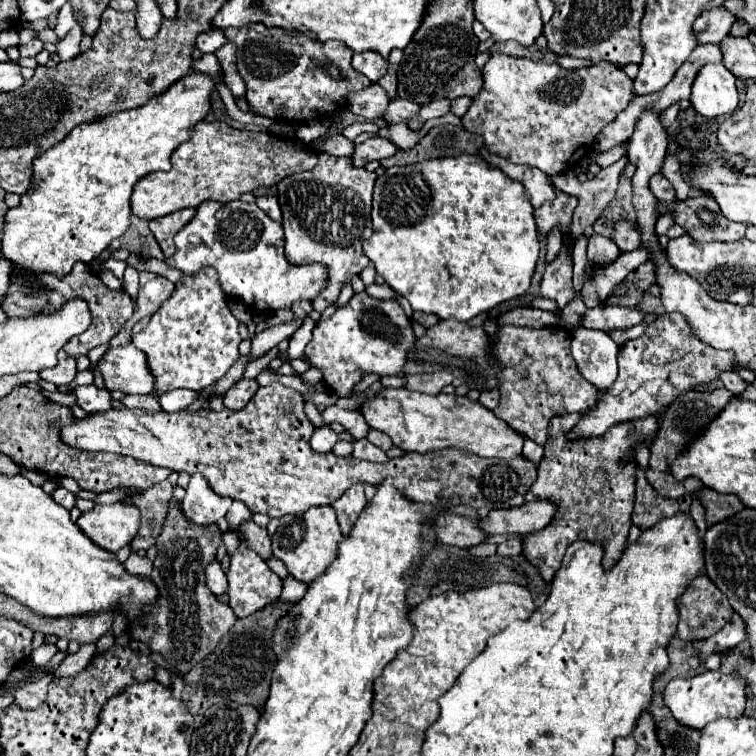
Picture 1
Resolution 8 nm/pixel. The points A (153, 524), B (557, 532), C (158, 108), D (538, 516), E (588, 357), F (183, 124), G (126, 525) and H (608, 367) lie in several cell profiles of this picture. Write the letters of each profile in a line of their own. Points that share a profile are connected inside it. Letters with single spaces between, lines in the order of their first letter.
A
B
C F
D
E H
G

